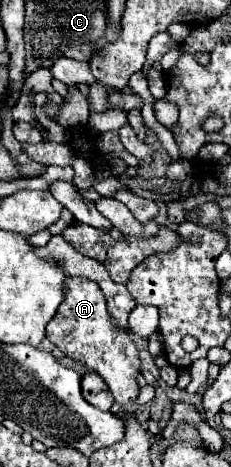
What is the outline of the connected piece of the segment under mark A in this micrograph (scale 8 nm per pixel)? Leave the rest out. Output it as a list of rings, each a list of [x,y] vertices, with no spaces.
[[[68,277],[64,283],[64,299],[46,327],[46,337],[70,359],[80,361],[88,369],[96,371],[114,395],[114,403],[132,405],[138,395],[136,375],[140,373],[140,357],[130,333],[118,329],[110,313],[106,311],[104,293],[96,283],[82,277]]]

